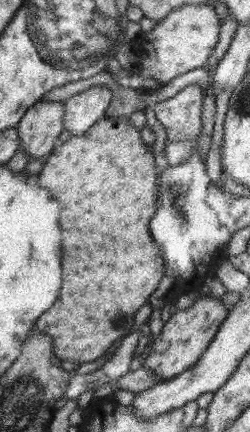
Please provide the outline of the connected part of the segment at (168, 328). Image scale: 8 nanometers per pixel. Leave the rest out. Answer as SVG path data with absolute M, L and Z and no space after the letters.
M202 295L185 310L177 310L173 316L165 318L164 326L158 337L151 339L149 357L142 364L149 372L159 376L161 381L170 380L195 366L201 355L207 350L213 337L217 334L221 323L227 318L228 310L221 298Z

